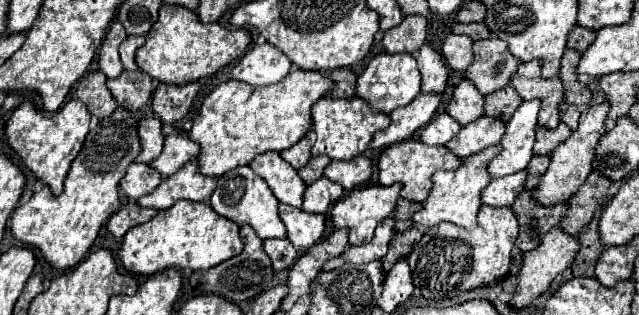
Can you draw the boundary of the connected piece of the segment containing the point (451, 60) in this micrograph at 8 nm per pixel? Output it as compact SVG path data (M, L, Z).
M448 35L442 41L442 57L450 69L462 73L472 63L472 39L466 35Z

